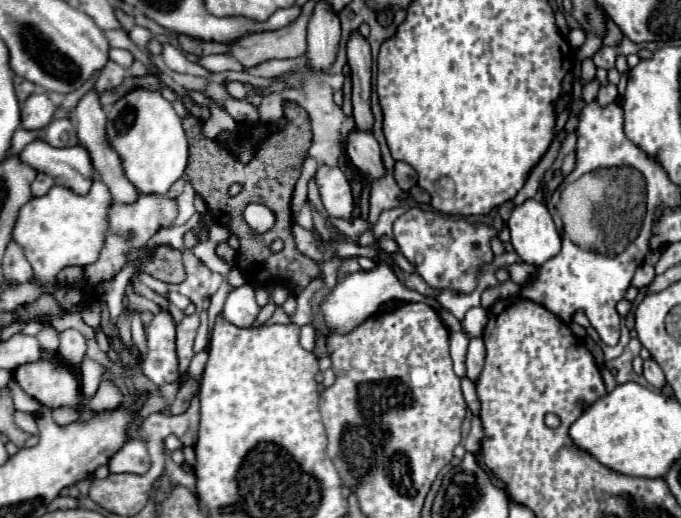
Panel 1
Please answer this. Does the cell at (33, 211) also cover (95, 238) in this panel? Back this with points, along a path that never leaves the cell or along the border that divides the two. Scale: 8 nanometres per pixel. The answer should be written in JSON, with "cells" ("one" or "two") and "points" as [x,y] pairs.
{"cells":"one","points":[[64,226]]}

